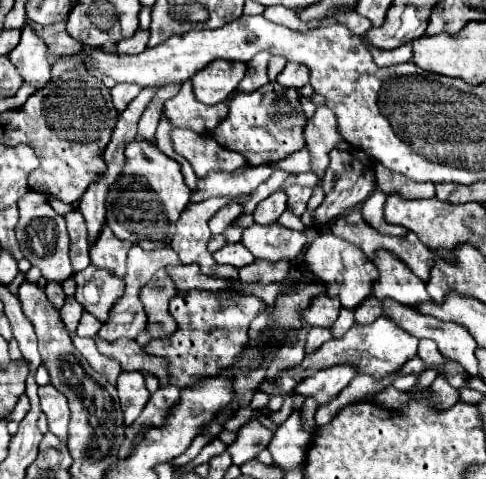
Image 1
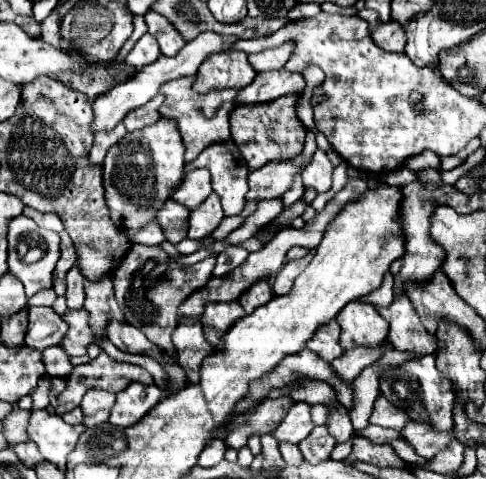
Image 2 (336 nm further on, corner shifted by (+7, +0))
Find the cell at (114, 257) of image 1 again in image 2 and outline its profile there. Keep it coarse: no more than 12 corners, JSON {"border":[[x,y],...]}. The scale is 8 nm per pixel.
{"border":[[111,275],[85,279],[83,307],[97,337],[111,319],[123,321]]}

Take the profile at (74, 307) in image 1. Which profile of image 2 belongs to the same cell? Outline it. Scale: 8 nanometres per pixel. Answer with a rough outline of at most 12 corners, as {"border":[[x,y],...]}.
{"border":[[31,307],[25,343],[59,345],[69,325],[51,307]]}

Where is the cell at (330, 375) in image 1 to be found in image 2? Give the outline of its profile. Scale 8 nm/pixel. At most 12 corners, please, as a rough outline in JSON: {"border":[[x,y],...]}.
{"border":[[299,401],[273,431],[297,445],[311,433],[311,405]]}

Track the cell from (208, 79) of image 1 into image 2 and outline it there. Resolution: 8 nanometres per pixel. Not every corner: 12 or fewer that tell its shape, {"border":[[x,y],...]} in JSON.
{"border":[[247,53],[209,55],[193,91],[243,89],[257,73]]}

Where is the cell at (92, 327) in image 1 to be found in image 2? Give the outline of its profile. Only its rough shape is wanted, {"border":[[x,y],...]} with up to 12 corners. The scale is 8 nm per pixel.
{"border":[[61,345],[43,351],[43,363],[51,377],[73,371]]}

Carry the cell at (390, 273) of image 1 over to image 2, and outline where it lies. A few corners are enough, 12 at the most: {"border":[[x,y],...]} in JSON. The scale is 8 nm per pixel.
{"border":[[407,295],[375,307],[389,323],[387,341],[415,357],[433,355],[435,335]]}

